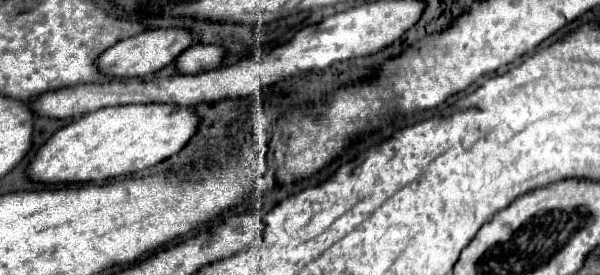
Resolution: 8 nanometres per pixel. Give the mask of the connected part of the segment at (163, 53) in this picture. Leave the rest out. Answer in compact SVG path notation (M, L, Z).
M177 28L149 30L149 32L141 32L137 36L125 38L121 42L117 42L115 46L111 46L109 50L105 50L101 54L101 58L97 58L95 66L99 66L99 70L105 76L115 76L115 78L145 78L145 76L151 76L151 74L159 72L161 68L169 66L191 44L195 44L195 38L187 30L177 30Z

